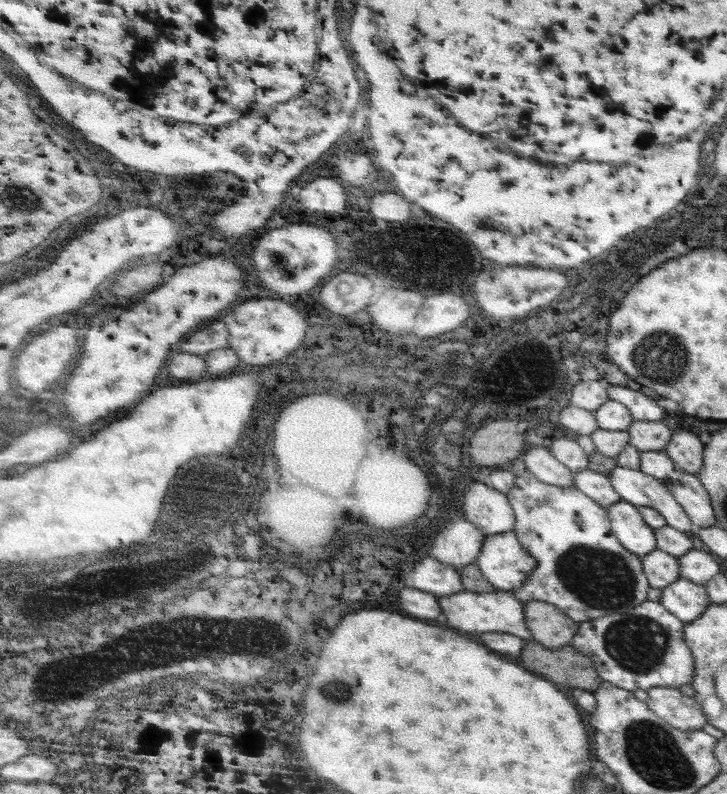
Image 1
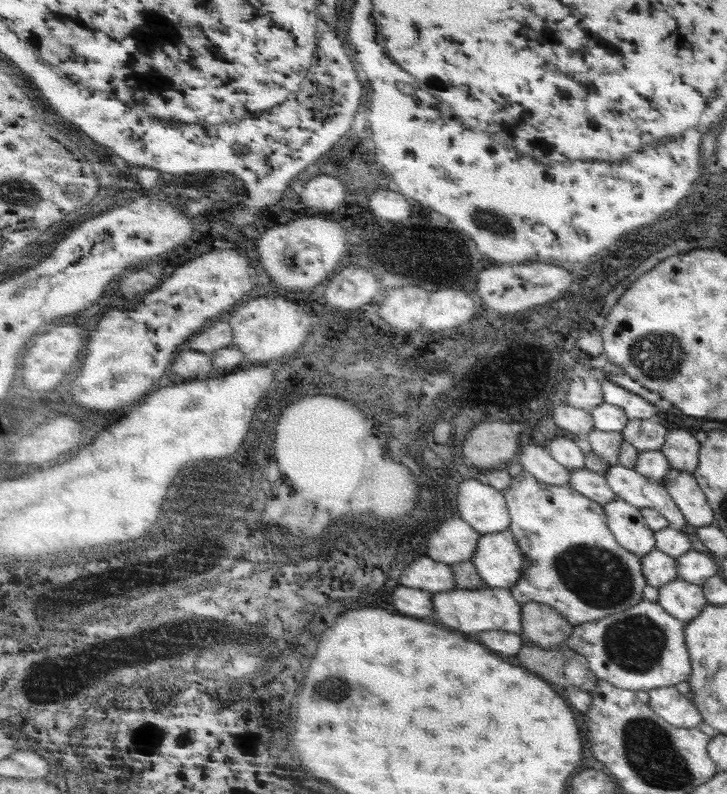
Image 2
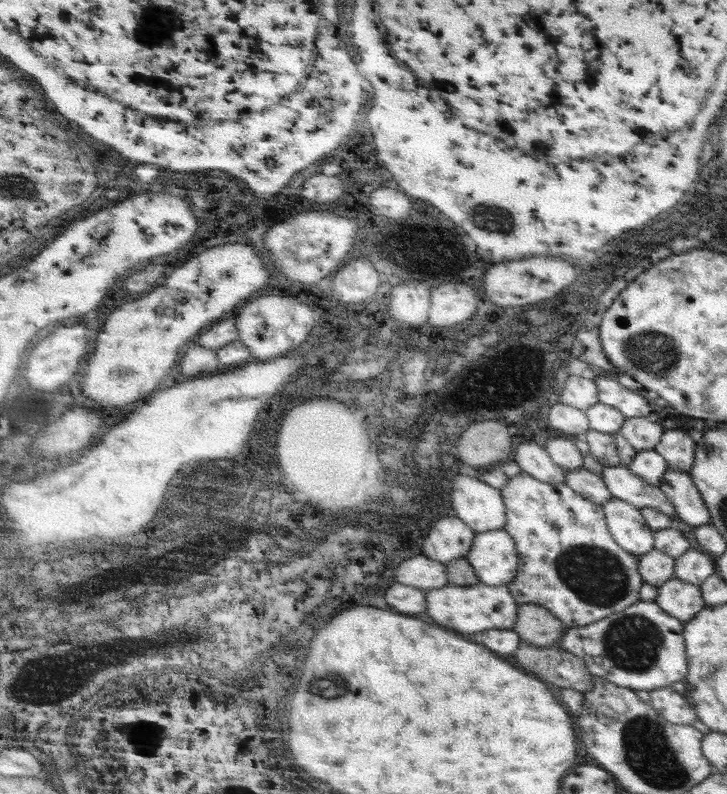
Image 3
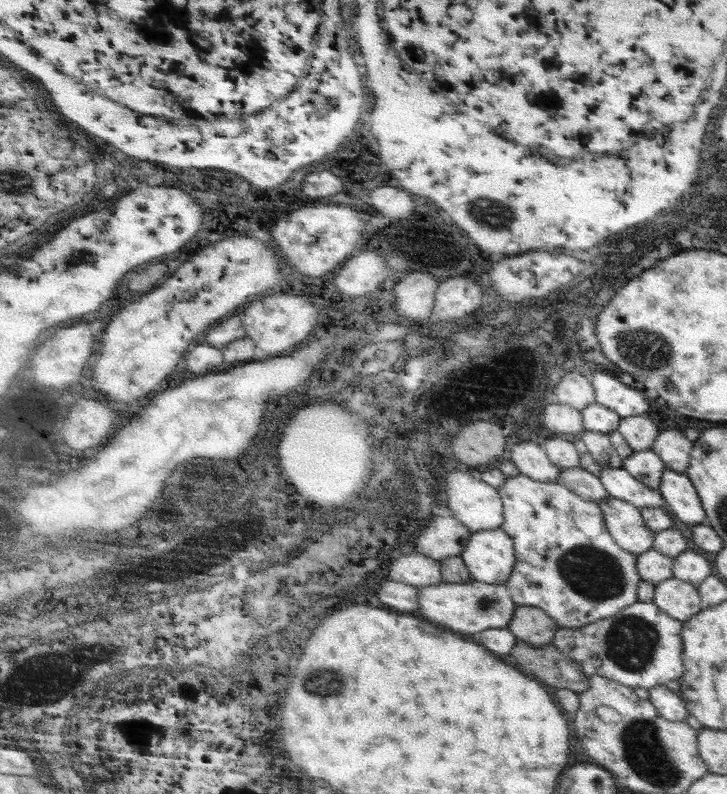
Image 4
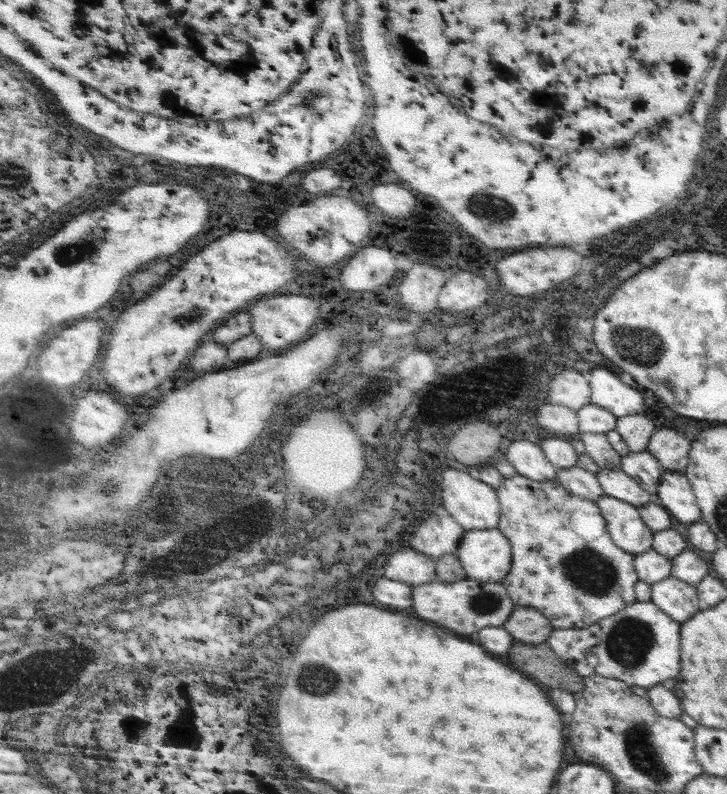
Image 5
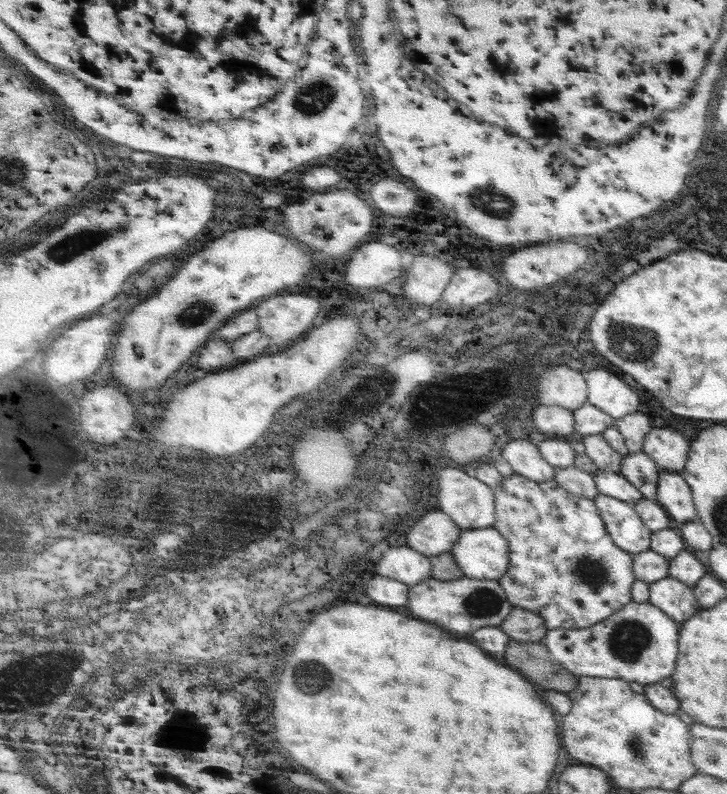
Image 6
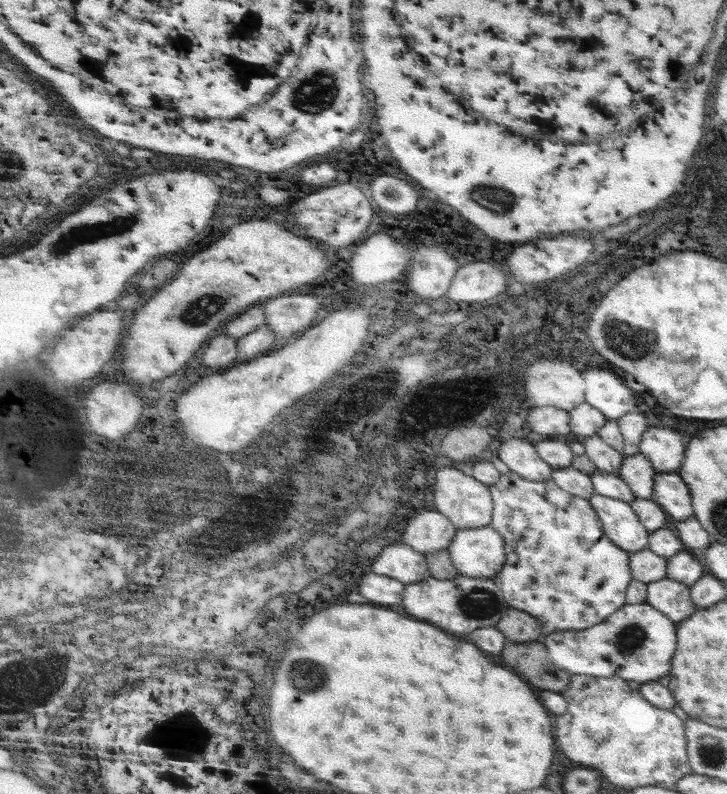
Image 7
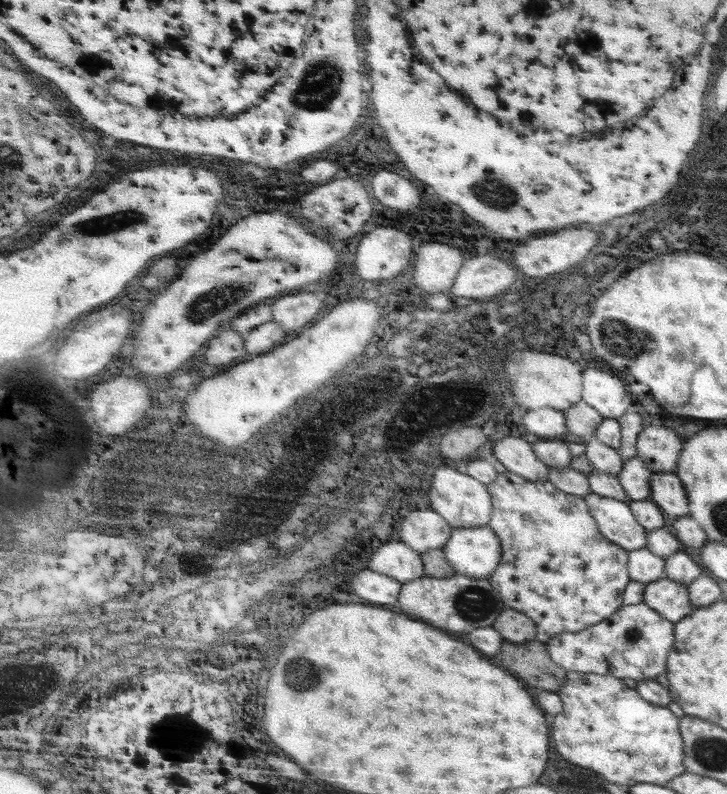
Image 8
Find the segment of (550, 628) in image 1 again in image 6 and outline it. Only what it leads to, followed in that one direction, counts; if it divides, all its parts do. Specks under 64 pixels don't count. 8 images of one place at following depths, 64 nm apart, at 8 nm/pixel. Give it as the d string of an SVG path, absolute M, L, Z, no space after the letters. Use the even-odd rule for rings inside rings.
M513 608L513 612L509 614L509 618L501 628L511 636L513 642L521 642L521 644L531 644L531 642L541 644L549 634L549 626L545 618L525 608Z

